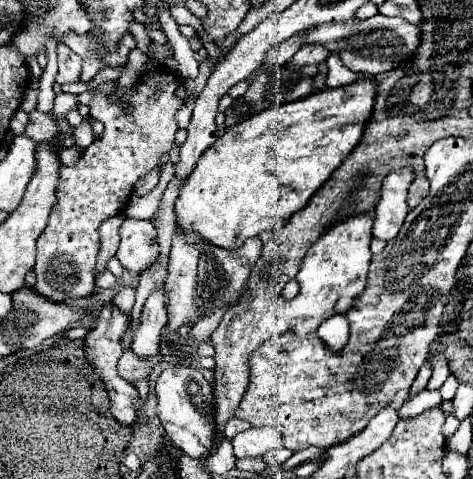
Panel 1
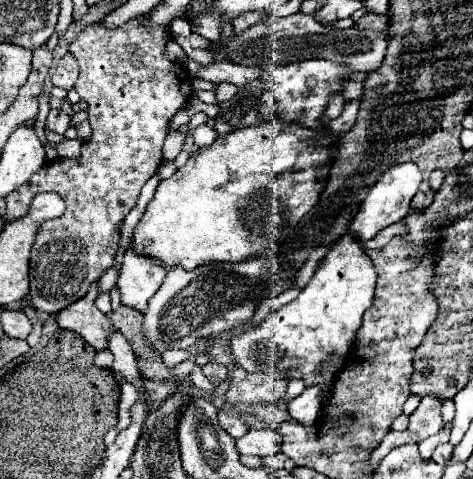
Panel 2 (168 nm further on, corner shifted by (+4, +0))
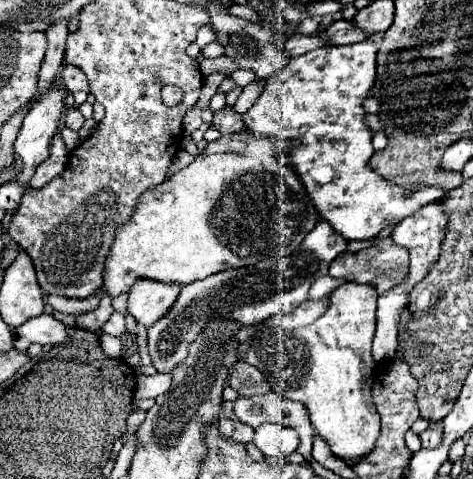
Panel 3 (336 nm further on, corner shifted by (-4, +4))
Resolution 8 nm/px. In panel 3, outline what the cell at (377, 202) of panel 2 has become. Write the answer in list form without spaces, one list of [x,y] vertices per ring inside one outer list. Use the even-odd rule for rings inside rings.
[[[352,43],[352,45],[338,45],[338,47],[320,47],[314,51],[308,51],[300,57],[294,57],[288,67],[274,73],[266,85],[262,95],[256,99],[256,103],[244,113],[246,127],[264,137],[276,137],[278,141],[298,141],[294,147],[280,147],[280,161],[290,163],[296,167],[296,173],[300,175],[314,207],[318,209],[320,217],[326,219],[334,231],[344,235],[344,239],[352,241],[364,241],[376,237],[386,227],[400,223],[400,219],[416,213],[424,203],[432,203],[442,199],[444,189],[432,187],[426,183],[408,183],[398,185],[390,179],[380,177],[374,173],[368,163],[372,157],[373,132],[364,123],[366,111],[362,109],[362,99],[370,95],[370,89],[376,79],[376,51],[370,43]],[[412,187],[414,193],[406,195],[404,191]]]

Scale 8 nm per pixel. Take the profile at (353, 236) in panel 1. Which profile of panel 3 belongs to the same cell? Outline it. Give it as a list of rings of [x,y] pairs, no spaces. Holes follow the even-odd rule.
[[[342,283],[330,293],[328,301],[326,311],[306,327],[286,333],[258,331],[252,337],[246,361],[266,377],[276,393],[304,403],[314,431],[326,439],[332,453],[346,463],[354,463],[372,451],[380,431],[380,415],[370,397],[376,369],[370,349],[376,333],[378,293],[368,283]]]

